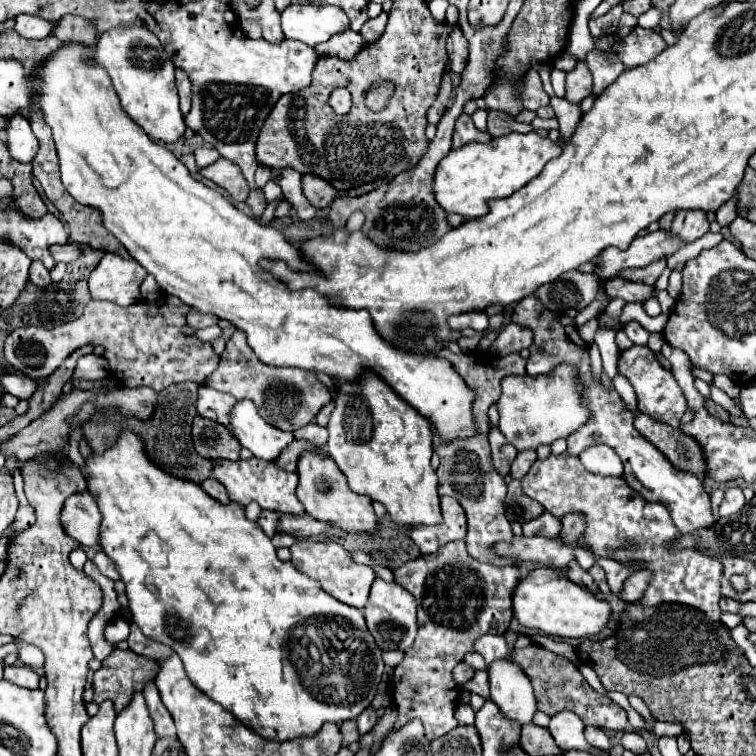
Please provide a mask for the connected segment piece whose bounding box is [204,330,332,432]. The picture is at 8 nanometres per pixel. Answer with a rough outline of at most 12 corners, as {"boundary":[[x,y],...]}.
{"boundary":[[236,330],[206,386],[252,400],[278,430],[332,394],[316,374],[262,364]]}

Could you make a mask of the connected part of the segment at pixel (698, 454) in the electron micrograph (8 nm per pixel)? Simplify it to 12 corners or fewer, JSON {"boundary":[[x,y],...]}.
{"boundary":[[646,414],[636,430],[678,470],[704,478],[704,456],[694,438]]}

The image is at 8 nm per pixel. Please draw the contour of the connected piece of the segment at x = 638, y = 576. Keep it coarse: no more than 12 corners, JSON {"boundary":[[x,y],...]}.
{"boundary":[[648,572],[626,578],[618,598],[636,602],[648,586]]}

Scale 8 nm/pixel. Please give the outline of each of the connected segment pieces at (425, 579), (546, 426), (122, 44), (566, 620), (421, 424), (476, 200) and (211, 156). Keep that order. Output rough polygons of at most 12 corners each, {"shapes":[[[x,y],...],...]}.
{"shapes":[[[466,540],[394,570],[418,636],[394,668],[394,730],[456,728],[452,670],[512,620]],[[578,370],[506,376],[498,428],[518,450],[590,418]],[[146,26],[98,36],[94,62],[152,138],[184,130],[174,62]],[[556,570],[514,590],[522,626],[560,638],[598,636],[606,600]],[[366,372],[326,448],[398,526],[442,524],[428,420]],[[536,132],[452,150],[434,196],[468,220],[536,178],[560,144]],[[214,148],[194,152],[198,168],[210,166],[220,158]]]}

